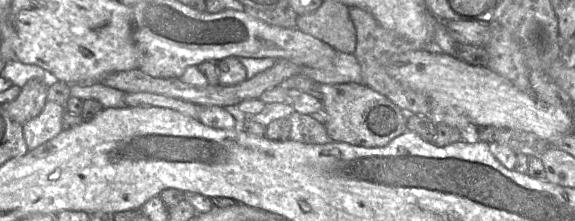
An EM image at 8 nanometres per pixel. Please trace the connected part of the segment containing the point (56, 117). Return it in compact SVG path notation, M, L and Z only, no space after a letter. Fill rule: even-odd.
M47 101L37 117L22 125L28 151L46 143L63 130L62 116L65 111L64 105Z

